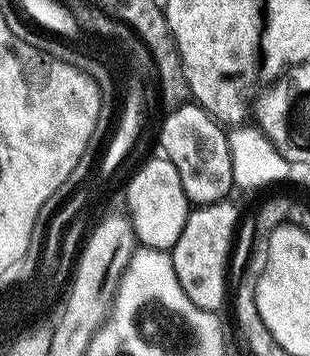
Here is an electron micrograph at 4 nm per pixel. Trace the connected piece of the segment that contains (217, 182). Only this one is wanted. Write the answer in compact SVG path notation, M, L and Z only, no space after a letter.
M186 102L170 112L173 113L161 124L159 148L165 151L164 159L179 170L179 182L183 182L190 205L214 204L226 199L235 188L226 129L196 102Z

